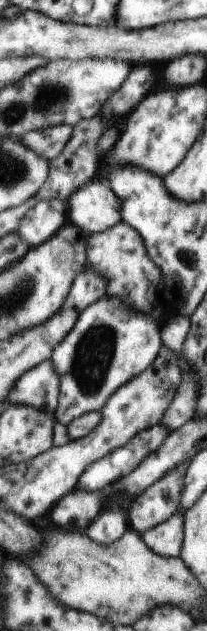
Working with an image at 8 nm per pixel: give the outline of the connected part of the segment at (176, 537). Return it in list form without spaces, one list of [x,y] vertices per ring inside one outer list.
[[[185,510],[167,518],[162,524],[156,525],[146,532],[141,532],[147,546],[163,557],[178,557],[183,541],[183,516]]]

